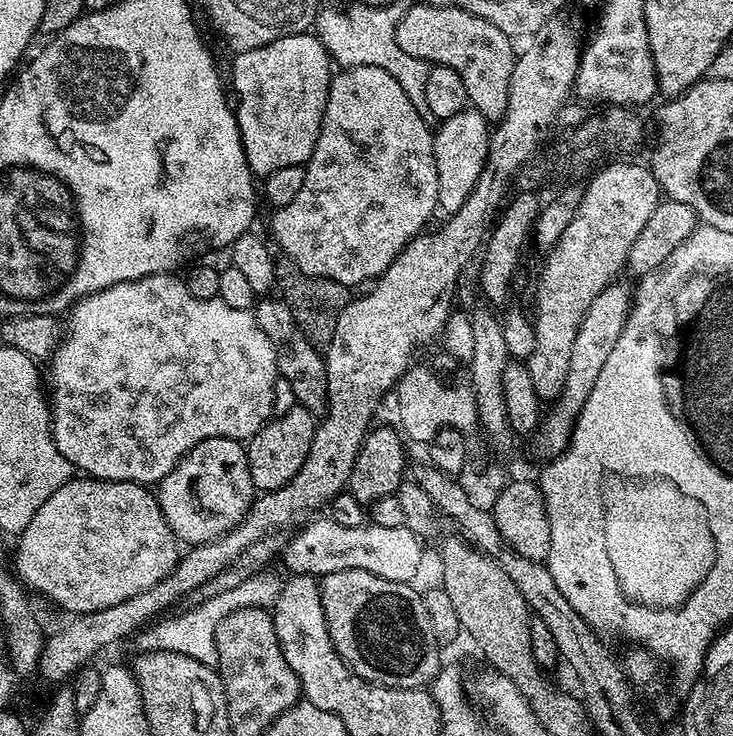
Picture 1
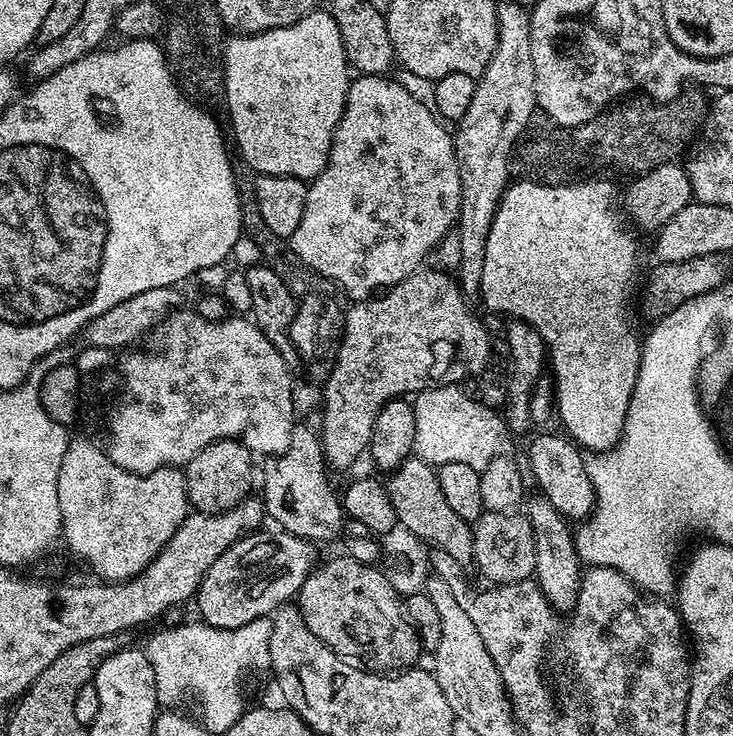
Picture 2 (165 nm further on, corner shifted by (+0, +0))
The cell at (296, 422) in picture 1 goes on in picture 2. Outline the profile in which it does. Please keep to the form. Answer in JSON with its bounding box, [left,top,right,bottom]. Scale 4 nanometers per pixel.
[264,422,346,540]

